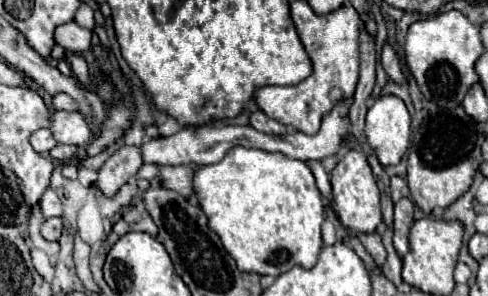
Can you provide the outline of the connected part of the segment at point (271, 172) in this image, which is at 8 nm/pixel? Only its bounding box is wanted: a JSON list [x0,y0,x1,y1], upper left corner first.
[195,146,323,276]

